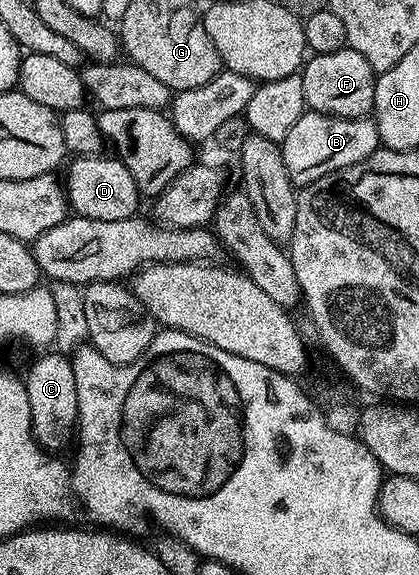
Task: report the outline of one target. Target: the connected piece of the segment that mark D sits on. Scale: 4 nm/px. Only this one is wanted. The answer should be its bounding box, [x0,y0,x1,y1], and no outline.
[66,155,142,221]

